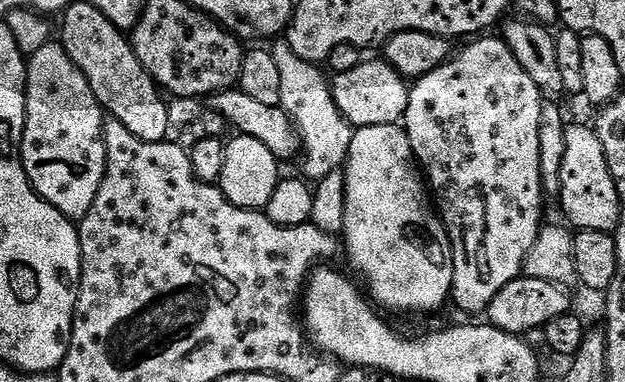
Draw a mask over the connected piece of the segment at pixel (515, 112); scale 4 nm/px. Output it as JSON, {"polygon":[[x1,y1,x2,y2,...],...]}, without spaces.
{"polygon":[[477,37,472,40,470,47,465,47,456,52,449,62,444,63,439,69,427,73,422,79,416,80,409,88,409,104,403,120,403,126,407,137,411,141,411,149,417,160,424,178,427,180,428,190,435,200,436,210,445,225,445,231,453,246,453,290,451,292,452,306,457,306,461,311,484,312,491,305,495,293,503,289,511,281,522,278,527,249,535,245,537,235,543,226,541,220,541,174,539,173,539,113,543,102,543,94,531,81,527,69,515,61,515,53,505,44,504,38,485,39,489,37]]}

